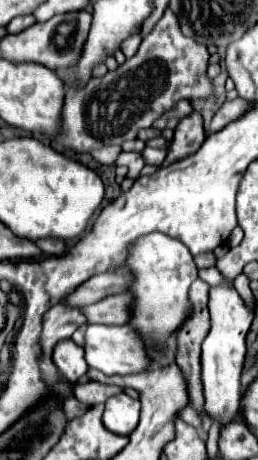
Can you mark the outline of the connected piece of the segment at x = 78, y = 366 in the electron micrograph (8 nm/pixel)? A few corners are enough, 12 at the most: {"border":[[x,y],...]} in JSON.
{"border":[[71,339],[53,349],[59,373],[77,383],[87,373],[83,347]]}

